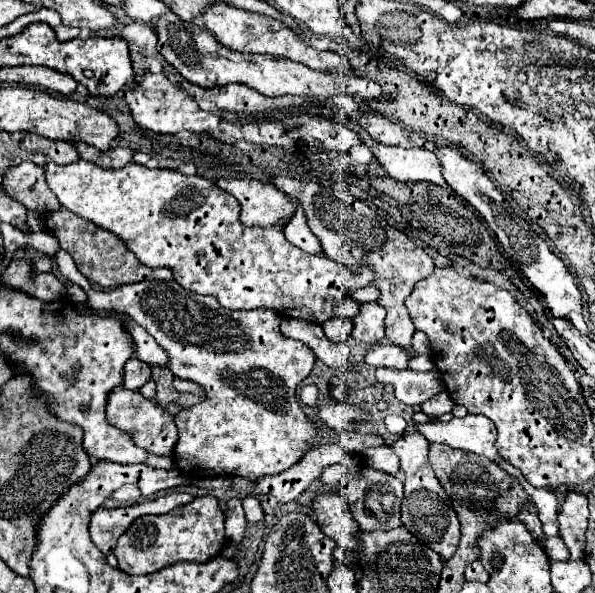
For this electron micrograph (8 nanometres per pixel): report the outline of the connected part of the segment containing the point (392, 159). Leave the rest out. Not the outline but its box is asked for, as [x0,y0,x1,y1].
[340,118,446,186]

